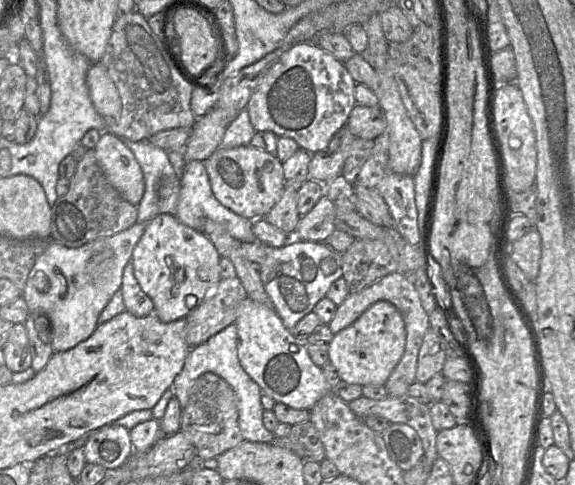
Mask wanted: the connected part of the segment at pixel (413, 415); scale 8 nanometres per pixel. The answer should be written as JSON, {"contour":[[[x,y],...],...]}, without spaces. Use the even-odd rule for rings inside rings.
{"contour":[[[405,395],[401,397],[387,396],[383,400],[361,396],[348,403],[348,406],[356,416],[362,419],[368,416],[381,416],[390,423],[409,425],[417,432],[422,442],[426,460],[431,464],[437,460],[437,431],[432,424],[429,405]]]}

